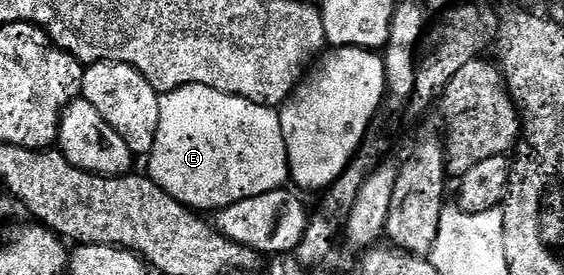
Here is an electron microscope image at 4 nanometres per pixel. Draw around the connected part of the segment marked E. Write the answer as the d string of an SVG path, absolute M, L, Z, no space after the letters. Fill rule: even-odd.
M185 85L161 94L158 102L160 123L156 127L154 146L148 154L148 176L181 205L195 211L217 211L232 203L240 203L245 197L281 189L290 181L290 164L277 108L257 105L233 93L221 93L200 85Z

